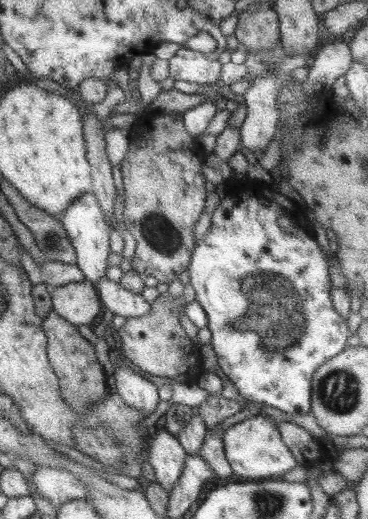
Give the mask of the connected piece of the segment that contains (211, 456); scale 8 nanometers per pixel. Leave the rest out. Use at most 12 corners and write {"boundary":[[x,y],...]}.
{"boundary":[[208,428],[199,455],[217,482],[234,476],[225,456],[222,431]]}

